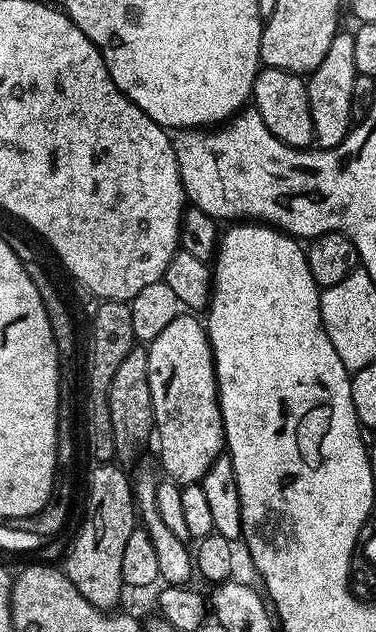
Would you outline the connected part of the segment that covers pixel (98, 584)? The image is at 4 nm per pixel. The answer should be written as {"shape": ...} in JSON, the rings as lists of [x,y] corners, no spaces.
{"shape":[[[98,463],[86,477],[86,518],[78,529],[74,541],[69,542],[65,554],[64,572],[66,578],[80,591],[92,607],[114,611],[119,608],[124,586],[120,575],[120,562],[124,555],[124,546],[128,544],[128,535],[136,528],[136,510],[134,490],[131,478],[121,464]]]}

